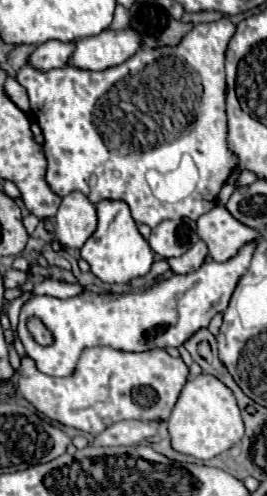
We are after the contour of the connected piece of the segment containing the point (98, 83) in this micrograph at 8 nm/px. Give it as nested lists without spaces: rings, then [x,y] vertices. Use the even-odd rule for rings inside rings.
[[[227,17],[213,23],[199,23],[175,47],[143,47],[135,57],[103,71],[87,71],[75,65],[39,71],[33,65],[25,65],[17,73],[17,81],[27,89],[31,111],[45,135],[43,149],[49,161],[45,177],[51,189],[59,197],[65,197],[71,191],[81,191],[91,203],[99,203],[103,199],[127,201],[133,219],[149,227],[155,227],[165,219],[199,219],[203,213],[211,211],[217,205],[217,195],[223,183],[239,163],[237,155],[227,147],[225,111],[225,51],[233,33],[235,25]],[[185,153],[193,157],[199,169],[195,191],[177,203],[157,201],[145,181],[145,173],[149,169],[175,165],[175,161]]]

